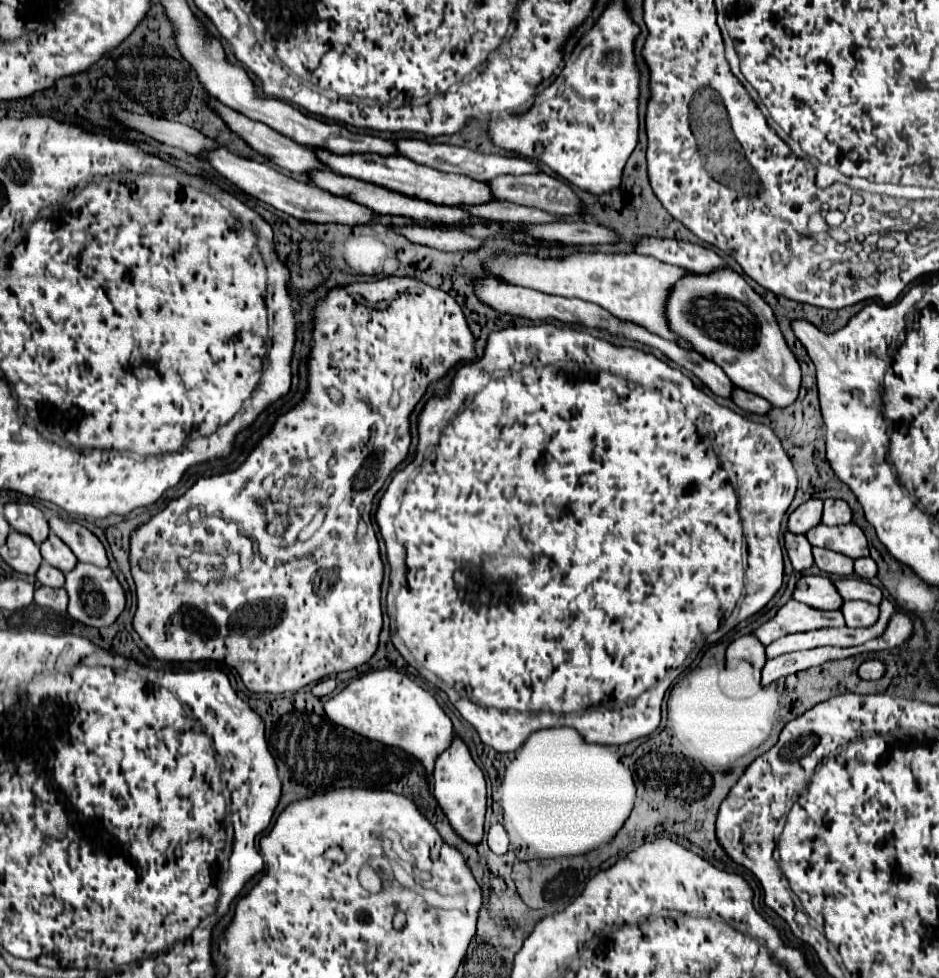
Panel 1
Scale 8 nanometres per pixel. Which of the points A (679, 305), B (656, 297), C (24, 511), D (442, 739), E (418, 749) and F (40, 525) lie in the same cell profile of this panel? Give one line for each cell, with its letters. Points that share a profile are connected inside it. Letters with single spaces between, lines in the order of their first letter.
A
B
C F
D E

